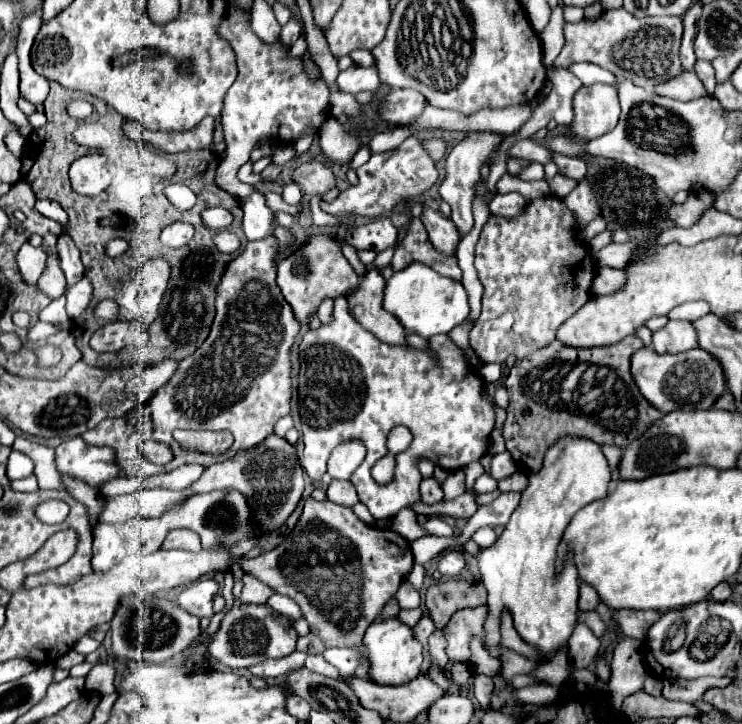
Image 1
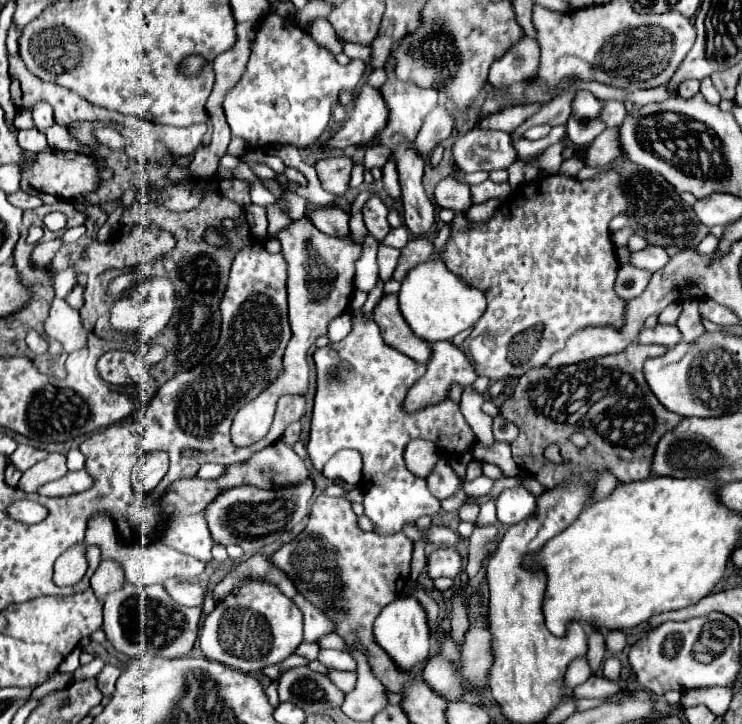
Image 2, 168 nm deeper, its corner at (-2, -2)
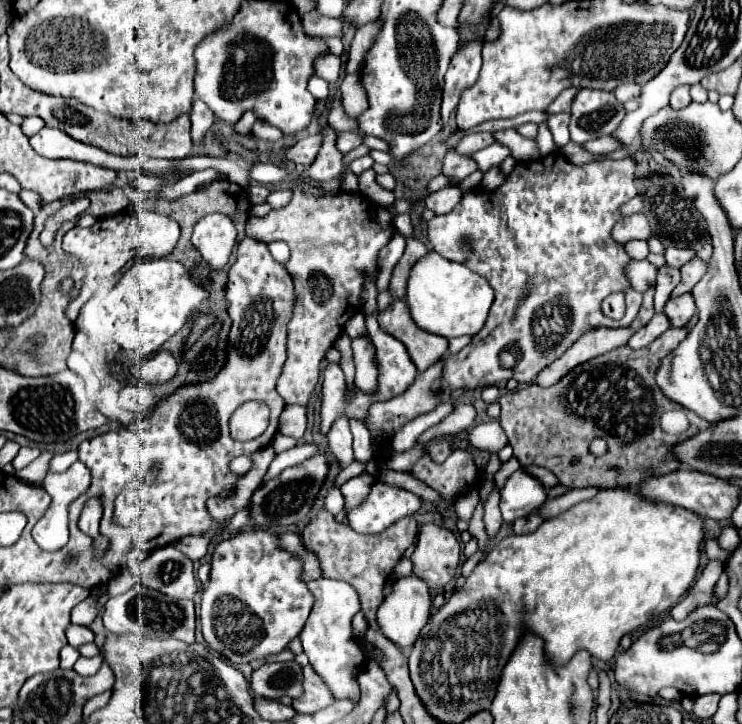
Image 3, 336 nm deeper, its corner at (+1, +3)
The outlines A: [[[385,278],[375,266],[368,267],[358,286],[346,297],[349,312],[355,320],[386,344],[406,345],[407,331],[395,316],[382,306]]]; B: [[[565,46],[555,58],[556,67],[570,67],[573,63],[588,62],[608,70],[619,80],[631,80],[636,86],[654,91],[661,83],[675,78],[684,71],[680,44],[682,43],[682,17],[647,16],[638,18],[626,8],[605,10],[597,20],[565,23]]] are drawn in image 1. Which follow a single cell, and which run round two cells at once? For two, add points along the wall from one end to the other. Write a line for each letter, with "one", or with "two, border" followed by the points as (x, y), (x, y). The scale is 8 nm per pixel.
A: one
B: one

